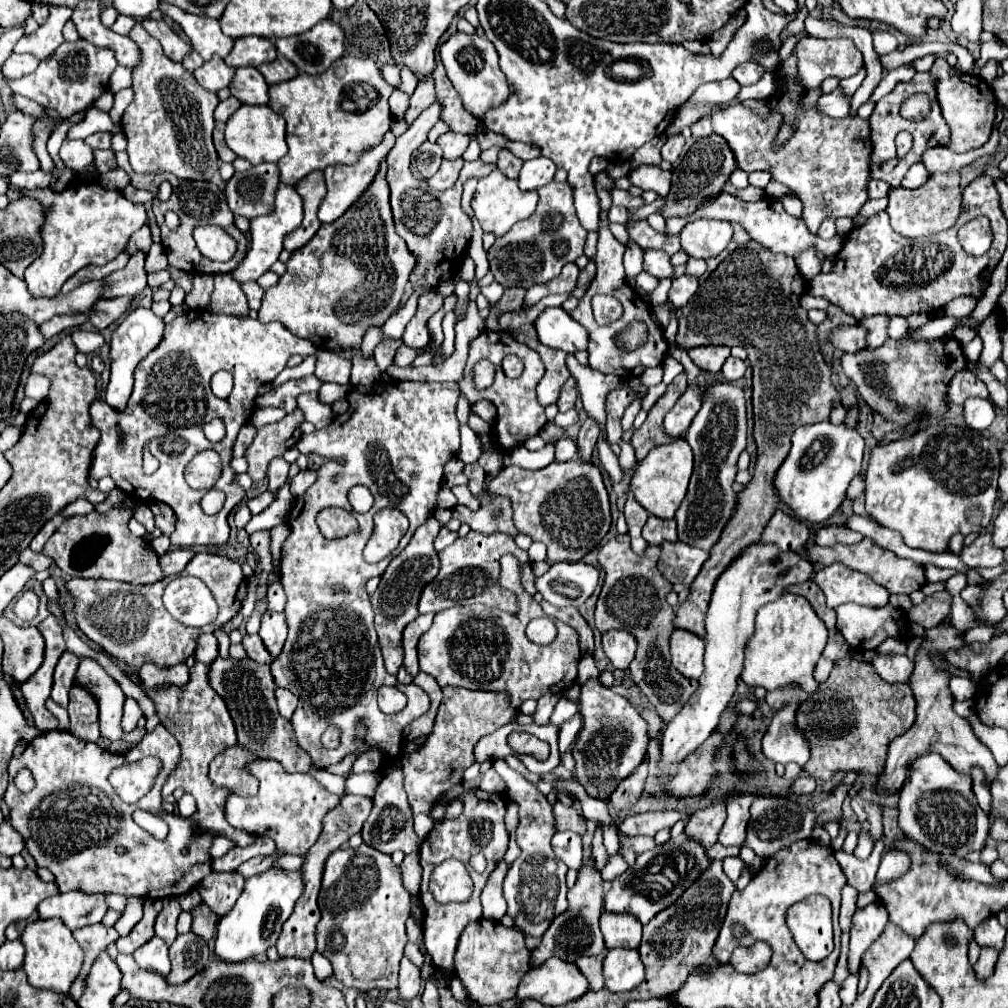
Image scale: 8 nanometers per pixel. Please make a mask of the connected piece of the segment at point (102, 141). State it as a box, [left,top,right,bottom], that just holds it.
[85,132,111,149]

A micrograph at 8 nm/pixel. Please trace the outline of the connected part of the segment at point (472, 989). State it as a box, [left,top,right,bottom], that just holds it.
[455,917,531,1007]

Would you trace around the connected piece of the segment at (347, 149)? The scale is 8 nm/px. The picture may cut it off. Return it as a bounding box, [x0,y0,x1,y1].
[269,55,394,185]

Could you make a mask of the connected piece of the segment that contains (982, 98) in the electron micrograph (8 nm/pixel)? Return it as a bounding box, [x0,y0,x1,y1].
[931,57,997,153]

